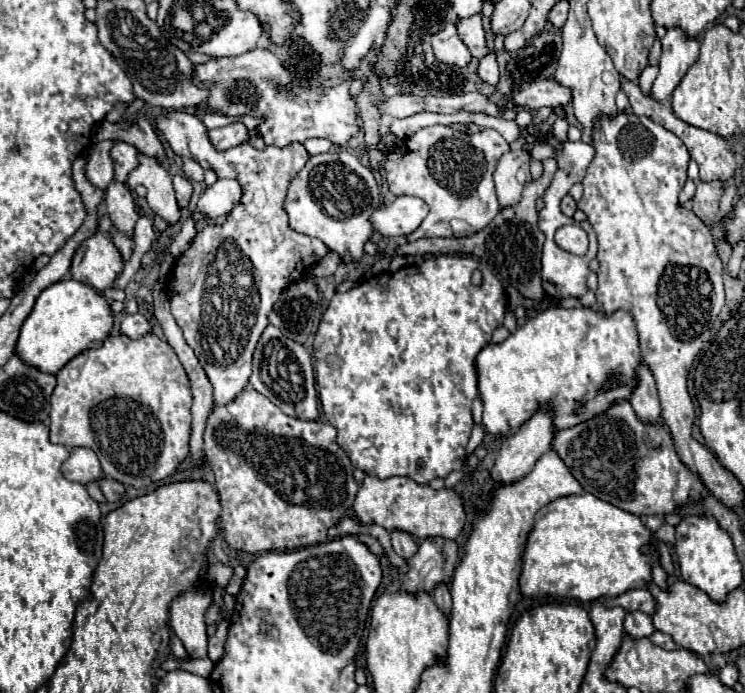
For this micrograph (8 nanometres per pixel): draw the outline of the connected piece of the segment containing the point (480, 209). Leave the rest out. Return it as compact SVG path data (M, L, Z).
M433 125L405 139L383 157L387 183L393 195L415 195L429 205L425 221L407 235L407 241L421 237L467 237L473 235L501 211L493 189L493 171L509 143L495 129L459 133L445 125Z

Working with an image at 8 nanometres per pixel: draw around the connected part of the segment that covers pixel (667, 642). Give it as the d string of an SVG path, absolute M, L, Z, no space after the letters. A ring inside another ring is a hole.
M661 631L653 633L653 635L651 635L651 641L653 641L655 645L659 645L659 647L667 649L667 651L673 651L673 649L677 649L675 641L673 641L673 639L671 639L667 633L661 633Z

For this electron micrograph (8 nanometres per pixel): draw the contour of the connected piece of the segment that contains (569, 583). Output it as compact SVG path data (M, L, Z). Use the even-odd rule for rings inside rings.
M591 493L567 495L545 505L535 517L535 529L529 535L523 571L519 577L521 593L527 597L567 597L579 603L591 603L601 597L615 597L635 587L645 587L653 581L651 569L653 561L659 559L659 549L653 543L653 533L645 527L639 515L627 513L607 501L593 497ZM643 547L649 547L649 553L643 553Z

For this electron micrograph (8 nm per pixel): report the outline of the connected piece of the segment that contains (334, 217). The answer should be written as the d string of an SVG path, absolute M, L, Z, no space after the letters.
M329 151L311 155L305 167L293 177L285 195L285 213L293 231L321 239L343 261L359 261L363 245L373 233L369 215L379 203L379 187L371 169L361 165L349 151Z

